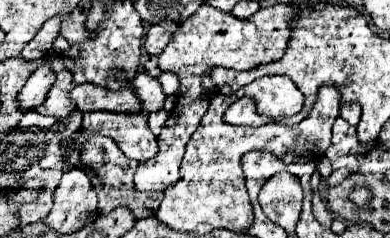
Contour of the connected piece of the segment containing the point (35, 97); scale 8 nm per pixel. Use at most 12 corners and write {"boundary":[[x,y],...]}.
{"boundary":[[50,64],[38,66],[16,96],[18,108],[36,110],[56,76]]}

